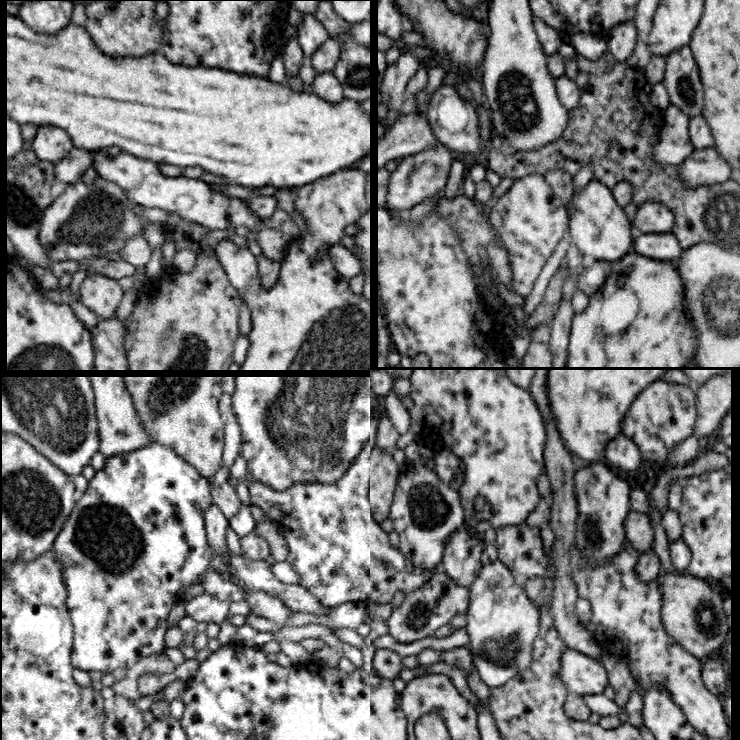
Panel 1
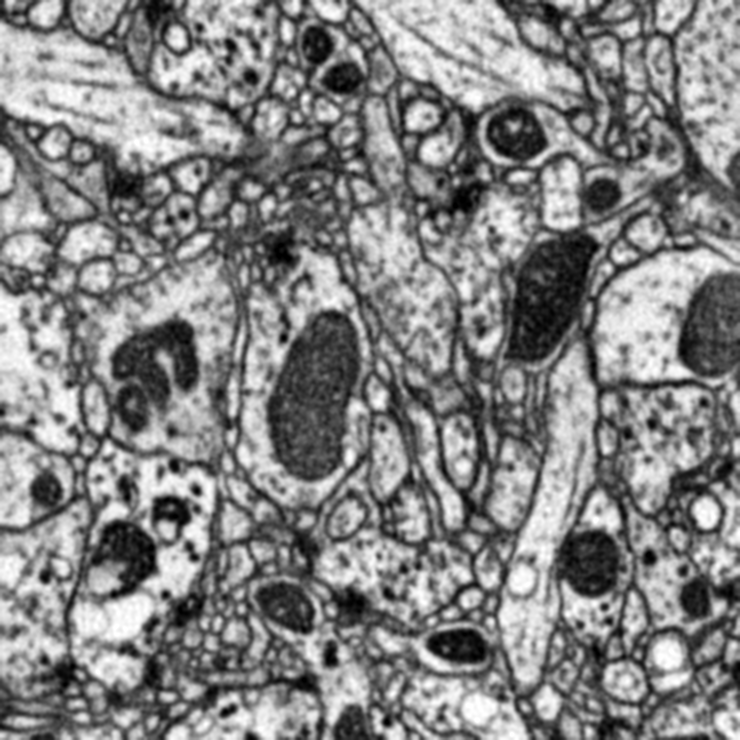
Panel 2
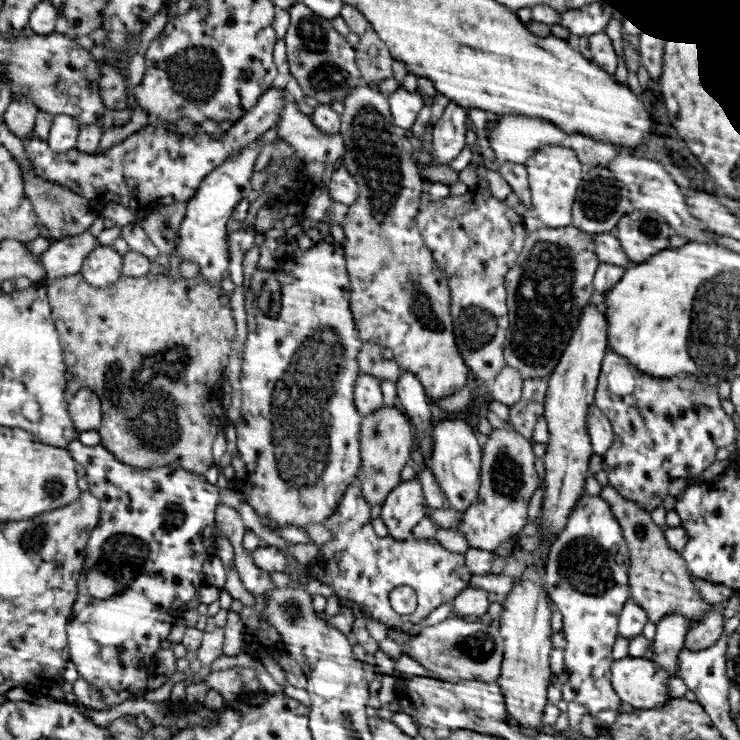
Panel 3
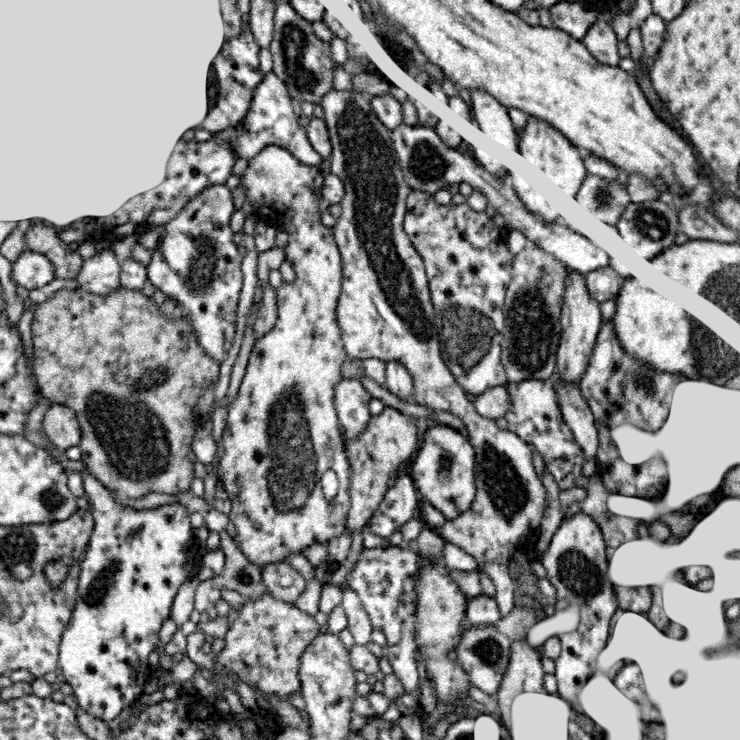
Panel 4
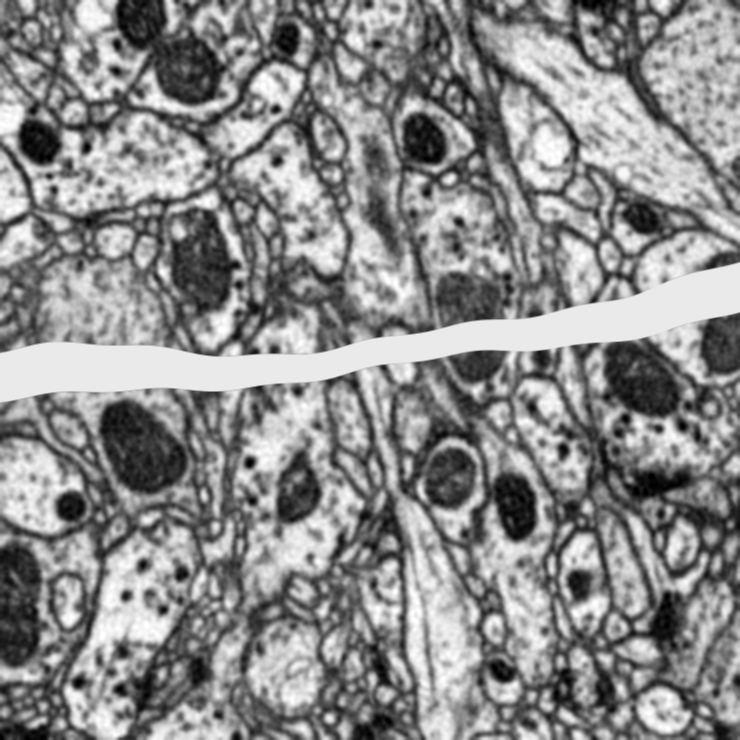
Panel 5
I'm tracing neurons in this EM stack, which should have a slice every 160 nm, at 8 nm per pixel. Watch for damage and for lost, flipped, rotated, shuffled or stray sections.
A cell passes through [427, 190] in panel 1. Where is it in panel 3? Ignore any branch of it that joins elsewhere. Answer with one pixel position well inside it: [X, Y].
[449, 131]

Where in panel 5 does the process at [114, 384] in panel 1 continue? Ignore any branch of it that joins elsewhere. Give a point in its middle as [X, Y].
[68, 425]

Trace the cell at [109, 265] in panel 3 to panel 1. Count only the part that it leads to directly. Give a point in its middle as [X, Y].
[101, 294]

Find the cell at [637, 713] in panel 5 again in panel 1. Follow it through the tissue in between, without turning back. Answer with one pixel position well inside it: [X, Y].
[581, 675]

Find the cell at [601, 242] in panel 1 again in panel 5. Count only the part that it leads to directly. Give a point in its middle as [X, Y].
[539, 144]

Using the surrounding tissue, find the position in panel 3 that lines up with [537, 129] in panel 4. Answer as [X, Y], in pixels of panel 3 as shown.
[533, 133]

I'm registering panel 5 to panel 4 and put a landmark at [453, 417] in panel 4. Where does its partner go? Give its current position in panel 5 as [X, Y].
[462, 423]

